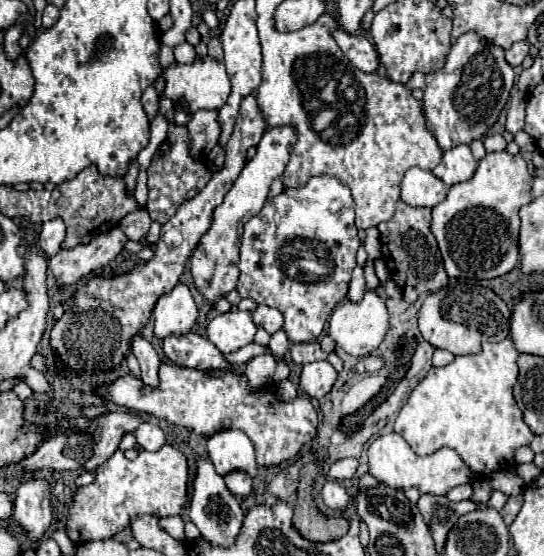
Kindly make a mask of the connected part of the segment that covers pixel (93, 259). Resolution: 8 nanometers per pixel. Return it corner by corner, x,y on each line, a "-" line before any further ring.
117,226
89,244
81,244
71,250
59,250
49,258
49,270
55,274
59,284
73,284
81,276
107,266
127,244
125,232

